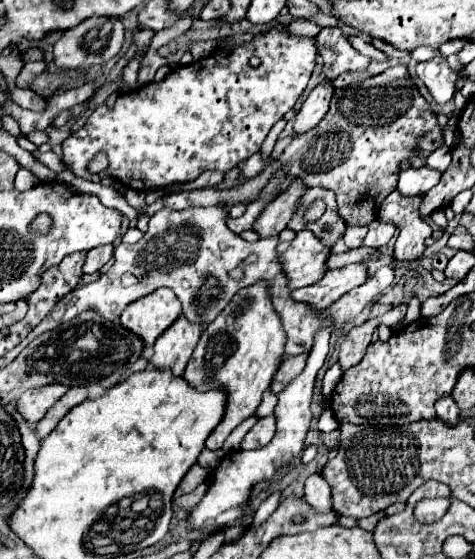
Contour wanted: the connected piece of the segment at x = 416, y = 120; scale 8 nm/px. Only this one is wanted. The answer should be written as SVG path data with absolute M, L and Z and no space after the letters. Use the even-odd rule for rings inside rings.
M396 65L364 83L336 89L328 117L324 117L324 121L320 121L314 129L298 135L286 147L282 157L268 167L268 173L260 173L260 177L228 191L206 187L170 193L162 197L162 203L170 209L204 207L216 203L232 207L238 201L248 203L268 183L272 169L276 169L276 165L286 165L288 183L294 177L302 177L302 181L308 181L308 187L332 189L336 193L340 217L346 219L348 225L368 225L376 217L382 199L396 189L400 161L406 161L416 149L422 153L416 159L416 167L422 167L426 157L442 143L442 131L430 105L418 93L406 65Z

